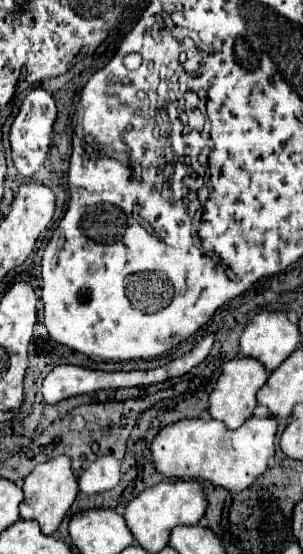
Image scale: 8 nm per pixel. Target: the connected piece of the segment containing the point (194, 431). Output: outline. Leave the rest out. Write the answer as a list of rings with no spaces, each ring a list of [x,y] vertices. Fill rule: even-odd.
[[[251,416],[241,428],[229,430],[217,420],[181,420],[165,426],[151,444],[155,468],[163,476],[209,480],[229,492],[249,488],[267,470],[277,448],[277,420]]]

